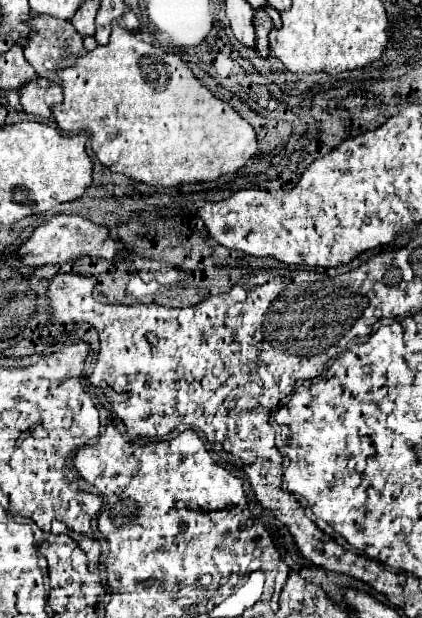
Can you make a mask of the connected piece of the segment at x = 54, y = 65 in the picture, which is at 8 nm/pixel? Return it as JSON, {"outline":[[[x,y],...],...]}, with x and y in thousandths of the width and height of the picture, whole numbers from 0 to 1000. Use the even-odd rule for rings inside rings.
{"outline":[[[81,26],[81,58],[71,58],[66,74],[57,78],[62,97],[81,107],[85,120],[114,129],[152,110],[180,104],[185,91],[199,87],[194,58],[161,32],[128,32],[123,26]],[[166,97],[166,104],[152,104]]]}

